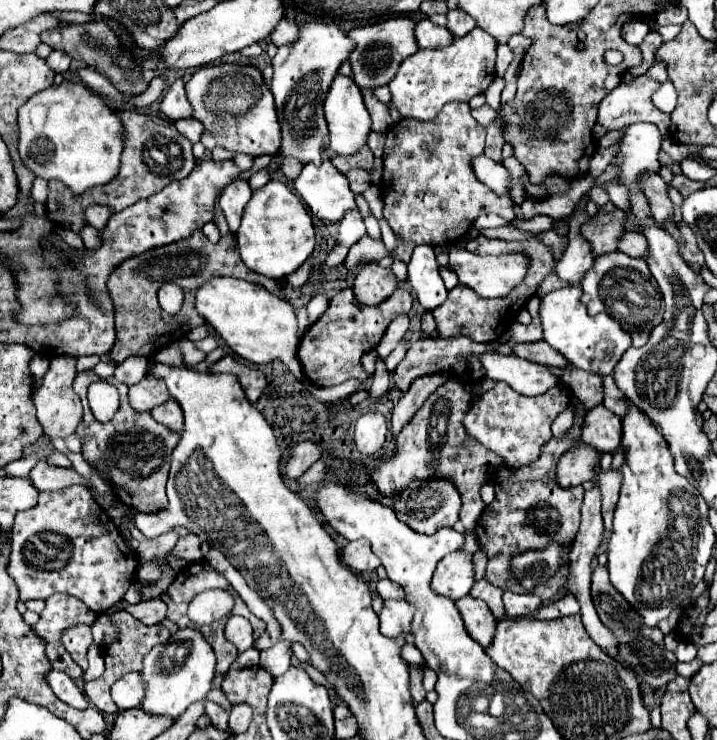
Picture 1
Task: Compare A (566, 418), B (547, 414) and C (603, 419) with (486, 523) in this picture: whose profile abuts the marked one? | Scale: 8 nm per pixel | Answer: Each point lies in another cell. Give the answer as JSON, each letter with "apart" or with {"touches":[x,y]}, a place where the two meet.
{"A":{"touches":[565,432]},"B":{"touches":[536,459]},"C":{"touches":[581,431]}}

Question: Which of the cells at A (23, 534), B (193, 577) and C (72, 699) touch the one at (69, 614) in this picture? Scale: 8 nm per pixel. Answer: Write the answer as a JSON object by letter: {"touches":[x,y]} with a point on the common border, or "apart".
{"A":{"touches":[76,598]},"B":"apart","C":{"touches":[66,674]}}

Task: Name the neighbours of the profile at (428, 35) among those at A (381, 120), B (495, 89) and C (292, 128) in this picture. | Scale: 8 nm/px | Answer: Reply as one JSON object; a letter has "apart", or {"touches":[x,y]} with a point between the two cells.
{"A":"apart","B":"apart","C":"apart"}

